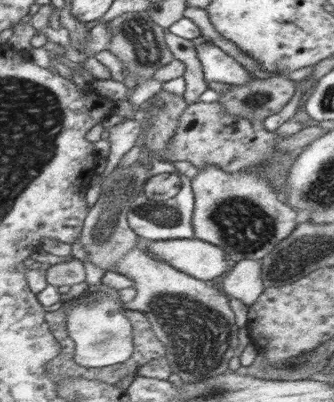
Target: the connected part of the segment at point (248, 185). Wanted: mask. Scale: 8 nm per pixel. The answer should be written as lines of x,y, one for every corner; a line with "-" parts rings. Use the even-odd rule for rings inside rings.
215,164
198,169
198,175
191,180
195,206
192,224
194,238
219,246
228,258
239,260
262,260
281,240
284,240
296,228
296,210
279,198
276,189
268,183
263,168
249,168
238,172
224,172

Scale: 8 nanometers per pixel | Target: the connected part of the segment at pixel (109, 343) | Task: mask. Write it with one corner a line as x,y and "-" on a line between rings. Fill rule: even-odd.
99,283
90,285
73,304
69,304
66,311
66,331
69,338
75,343
73,360
80,366
88,368
101,368
125,362
133,353
134,336
132,324
128,320
124,300
120,299
119,290
112,288
112,284
-
88,297
89,303
81,298

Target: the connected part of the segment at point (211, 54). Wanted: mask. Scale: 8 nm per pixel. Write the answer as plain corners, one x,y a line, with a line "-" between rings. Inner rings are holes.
204,37
193,38
192,44
207,83
220,82
243,86
253,80
247,70
234,58
225,54
218,46
206,41

